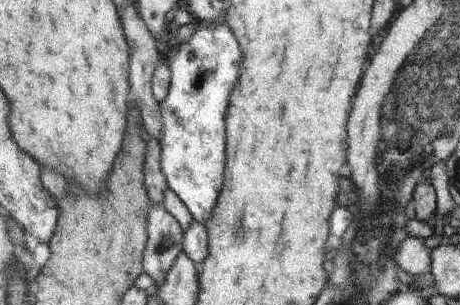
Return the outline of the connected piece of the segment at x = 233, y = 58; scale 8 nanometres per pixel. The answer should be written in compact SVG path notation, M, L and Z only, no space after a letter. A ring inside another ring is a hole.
M225 20L215 25L198 23L195 30L185 43L176 43L177 51L168 61L171 73L170 89L166 99L159 103L162 118L160 167L168 188L185 204L193 220L204 225L211 218L212 210L223 188L226 169L227 109L231 91L239 81L243 55L236 36Z

